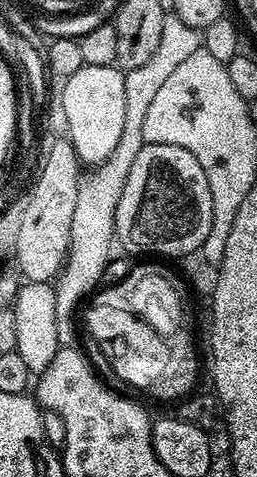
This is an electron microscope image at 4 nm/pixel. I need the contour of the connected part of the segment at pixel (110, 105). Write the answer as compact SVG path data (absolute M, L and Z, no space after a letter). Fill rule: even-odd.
M86 64L63 80L61 97L67 121L66 133L81 164L91 167L103 163L120 141L127 112L125 80L125 72L116 65Z

